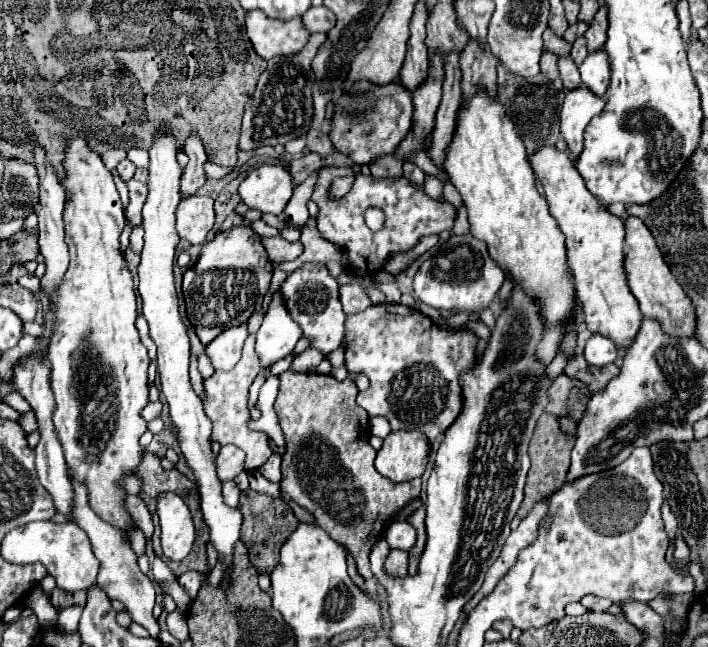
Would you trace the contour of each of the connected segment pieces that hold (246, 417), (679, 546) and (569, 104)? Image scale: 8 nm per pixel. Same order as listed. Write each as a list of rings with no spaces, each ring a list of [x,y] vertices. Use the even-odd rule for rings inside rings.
[[[250,335],[244,343],[244,351],[242,351],[242,359],[238,361],[238,365],[232,371],[214,371],[212,377],[204,379],[204,411],[212,421],[212,435],[210,441],[216,441],[220,445],[236,445],[246,453],[244,459],[244,469],[246,471],[254,471],[260,469],[266,459],[270,457],[268,451],[268,435],[260,433],[260,431],[252,431],[248,429],[248,421],[250,421],[250,411],[248,411],[248,387],[252,385],[254,377],[260,371],[260,357],[254,349],[254,335]]]
[[[676,535],[676,547],[674,547],[674,559],[676,561],[686,561],[690,557],[690,549],[686,545],[686,541],[682,539],[682,535]]]
[[[576,87],[566,93],[560,111],[560,129],[568,143],[568,149],[572,151],[572,159],[576,159],[582,149],[582,135],[586,125],[604,109],[604,105],[604,97],[594,95],[588,87]]]

